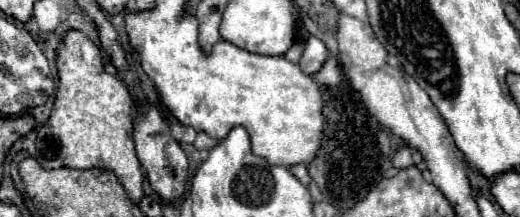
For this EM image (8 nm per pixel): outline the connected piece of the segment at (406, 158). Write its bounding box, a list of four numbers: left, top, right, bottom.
[392,146,414,168]

